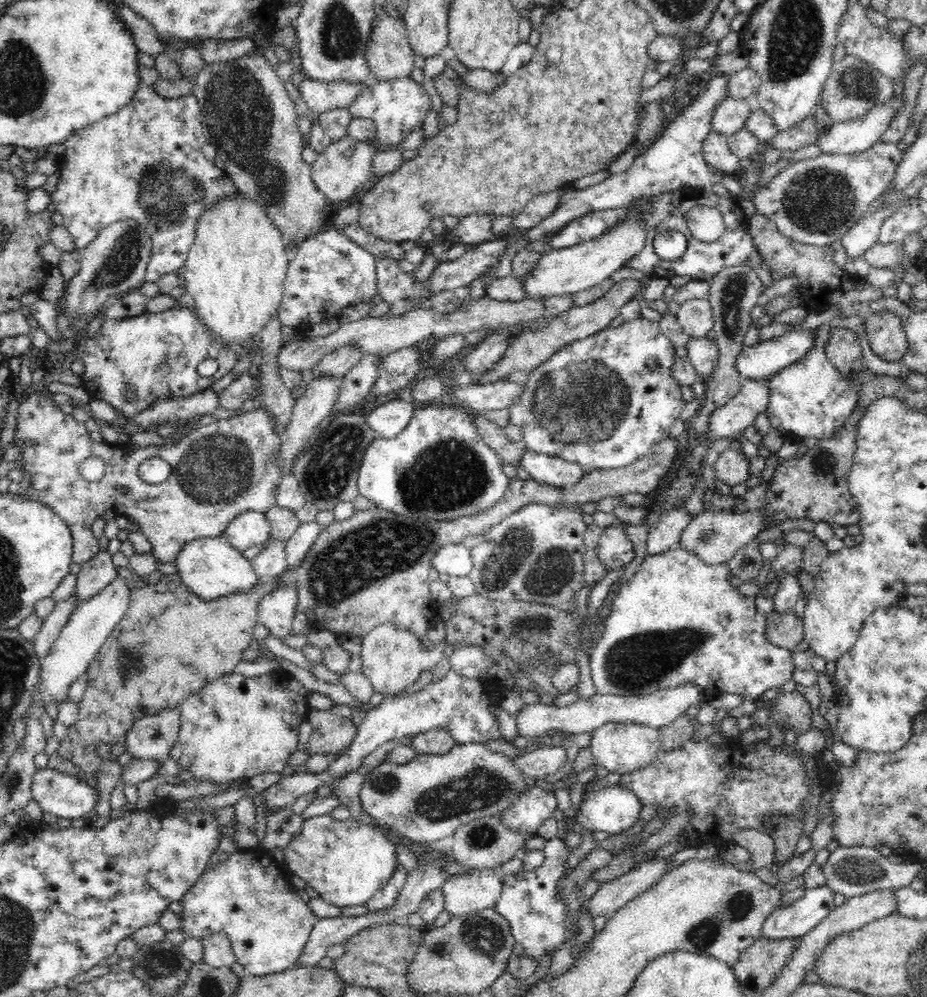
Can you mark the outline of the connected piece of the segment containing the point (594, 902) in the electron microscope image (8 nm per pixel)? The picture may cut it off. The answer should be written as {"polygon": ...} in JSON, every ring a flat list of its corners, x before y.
{"polygon":[[669,858,647,860,639,868,632,869,628,874,615,878,609,883,601,884,598,891,584,902,586,912,596,918,606,912,617,911,629,900,636,898,641,892,652,888,660,877,670,874]]}

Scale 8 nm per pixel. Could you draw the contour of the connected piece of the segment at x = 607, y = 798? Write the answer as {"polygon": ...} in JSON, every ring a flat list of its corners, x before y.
{"polygon":[[623,786,600,788,596,792,584,793,577,821,590,831,606,831,620,835,638,821,643,804,633,792]]}

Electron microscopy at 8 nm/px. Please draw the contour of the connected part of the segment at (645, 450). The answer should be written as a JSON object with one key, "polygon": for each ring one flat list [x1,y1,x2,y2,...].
{"polygon":[[641,316,632,320,625,321,616,328,606,328,602,332,596,332,592,336,584,337,580,340,572,341,570,344,559,348,552,356,548,357,542,364,532,369,525,382,526,390,512,403,507,409,509,412,509,422,514,426,520,426,522,430,522,442,525,448,544,455,554,455,564,458,568,462,579,464,586,471,608,470,612,468,624,468,624,465,632,464,641,456,648,454,651,448,661,440,669,438,669,429,674,426,676,418,680,418,686,401,682,398,681,385,672,377,672,366,674,366,676,348,671,340,662,332,659,322,646,319]]}

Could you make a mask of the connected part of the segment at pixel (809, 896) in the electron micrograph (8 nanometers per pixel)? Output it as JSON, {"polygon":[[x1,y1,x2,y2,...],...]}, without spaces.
{"polygon":[[828,885,806,888,804,896,772,912,760,937,798,939,816,928,834,908,834,891]]}

